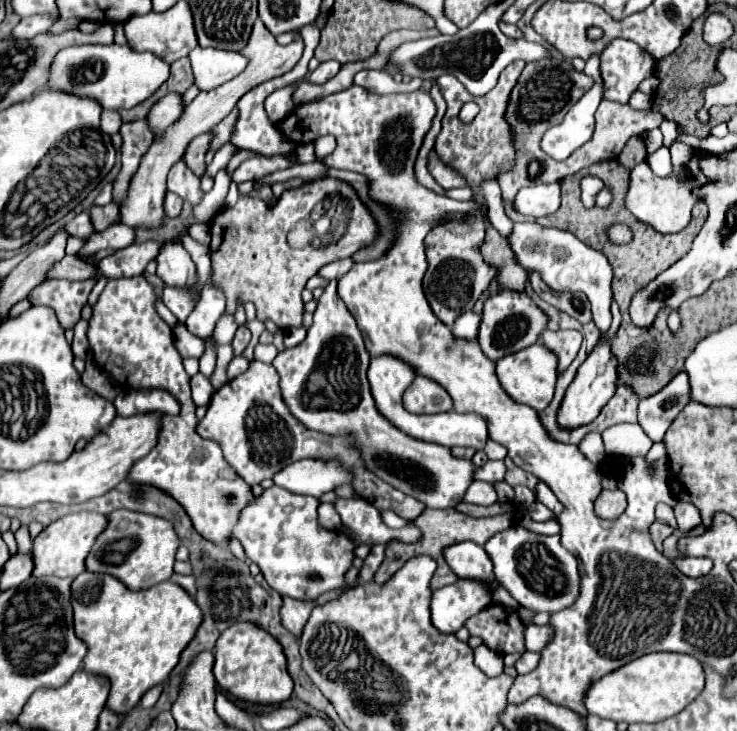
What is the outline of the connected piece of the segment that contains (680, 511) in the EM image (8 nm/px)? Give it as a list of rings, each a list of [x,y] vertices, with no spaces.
[[[678,501],[676,507],[674,507],[674,513],[676,513],[676,519],[678,519],[678,527],[684,533],[690,531],[692,527],[696,527],[702,521],[698,507],[692,505],[692,503],[686,503],[686,501]]]

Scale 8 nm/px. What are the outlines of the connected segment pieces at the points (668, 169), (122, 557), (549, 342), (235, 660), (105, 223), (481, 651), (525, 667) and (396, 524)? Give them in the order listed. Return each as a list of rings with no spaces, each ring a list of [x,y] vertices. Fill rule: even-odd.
[[[660,147],[654,155],[650,155],[648,165],[658,177],[668,177],[672,173],[672,169],[674,169],[672,161],[670,161],[670,151],[666,147]]]
[[[112,511],[108,515],[108,527],[96,537],[92,551],[86,559],[86,571],[108,573],[120,579],[132,591],[148,589],[162,581],[168,581],[174,573],[174,555],[178,549],[178,535],[172,523],[162,517],[136,513],[136,511]]]
[[[544,329],[538,341],[558,357],[558,373],[564,373],[580,349],[582,335],[578,331]]]
[[[236,623],[232,627],[228,627],[226,631],[222,631],[220,639],[216,641],[216,651],[214,651],[214,677],[220,689],[228,691],[232,697],[246,701],[246,703],[254,703],[254,705],[278,705],[282,701],[286,701],[292,695],[292,679],[286,671],[286,657],[282,653],[280,643],[264,633],[260,627],[256,627],[254,623]]]
[[[114,202],[108,203],[108,205],[104,205],[104,207],[92,207],[90,209],[90,217],[92,217],[92,223],[94,223],[94,227],[98,227],[98,231],[104,231],[104,229],[108,229],[110,225],[119,222],[119,217],[117,216],[117,211],[112,213],[112,204],[116,204]]]
[[[480,645],[474,649],[474,659],[476,665],[488,675],[488,677],[498,677],[504,673],[504,663],[502,657],[498,657],[492,649],[488,649],[486,645]]]
[[[526,651],[518,661],[516,661],[516,671],[520,673],[520,675],[524,675],[524,673],[530,673],[532,669],[536,669],[536,663],[540,661],[540,653],[530,653],[530,651]]]
[[[384,511],[384,513],[382,513],[382,521],[384,521],[390,529],[402,529],[402,527],[406,527],[406,525],[408,525],[408,521],[406,521],[406,519],[402,519],[402,517],[394,515],[392,511]]]

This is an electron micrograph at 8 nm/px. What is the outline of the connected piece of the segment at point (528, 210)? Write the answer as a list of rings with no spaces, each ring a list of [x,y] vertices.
[[[540,183],[522,187],[514,199],[514,211],[526,217],[546,217],[560,207],[560,185]]]

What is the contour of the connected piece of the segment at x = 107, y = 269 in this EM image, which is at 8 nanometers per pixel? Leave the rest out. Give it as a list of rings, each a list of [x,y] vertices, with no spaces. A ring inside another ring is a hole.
[[[146,241],[146,243],[134,243],[120,251],[116,251],[110,257],[100,259],[98,269],[104,277],[116,279],[116,277],[136,277],[142,275],[146,265],[158,255],[160,241]]]

